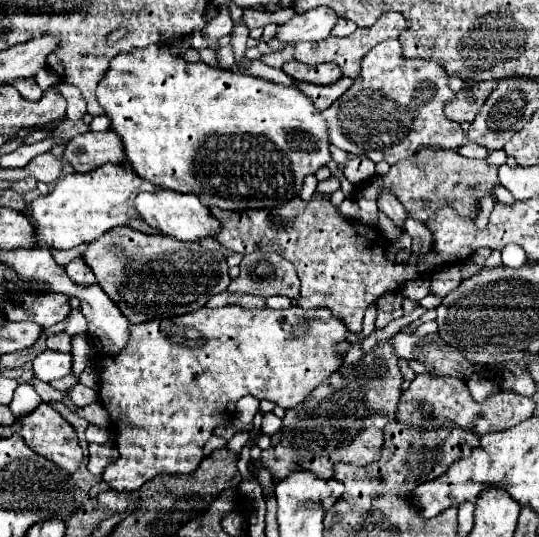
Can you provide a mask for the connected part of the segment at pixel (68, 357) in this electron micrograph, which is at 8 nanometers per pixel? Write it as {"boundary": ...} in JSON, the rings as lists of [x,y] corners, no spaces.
{"boundary":[[[42,352],[34,358],[32,370],[38,380],[50,382],[56,378],[64,378],[72,372],[72,354],[70,352]]]}

